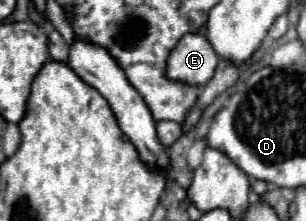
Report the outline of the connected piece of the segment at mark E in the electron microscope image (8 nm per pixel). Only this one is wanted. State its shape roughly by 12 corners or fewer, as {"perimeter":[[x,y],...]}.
{"perimeter":[[203,33],[171,51],[167,77],[205,85],[219,55]]}

